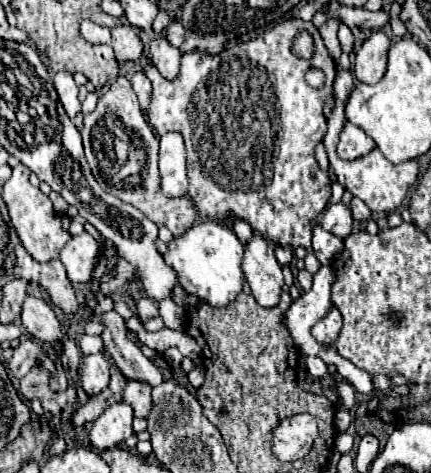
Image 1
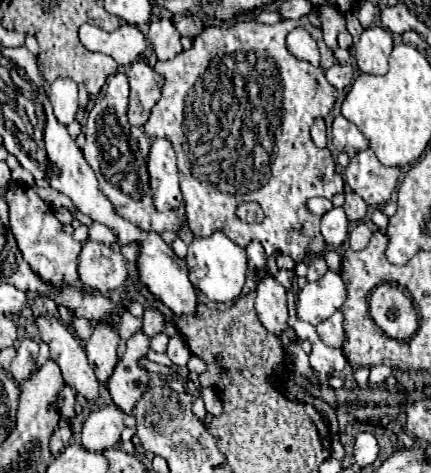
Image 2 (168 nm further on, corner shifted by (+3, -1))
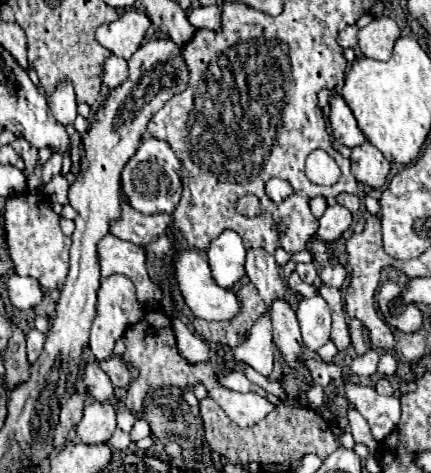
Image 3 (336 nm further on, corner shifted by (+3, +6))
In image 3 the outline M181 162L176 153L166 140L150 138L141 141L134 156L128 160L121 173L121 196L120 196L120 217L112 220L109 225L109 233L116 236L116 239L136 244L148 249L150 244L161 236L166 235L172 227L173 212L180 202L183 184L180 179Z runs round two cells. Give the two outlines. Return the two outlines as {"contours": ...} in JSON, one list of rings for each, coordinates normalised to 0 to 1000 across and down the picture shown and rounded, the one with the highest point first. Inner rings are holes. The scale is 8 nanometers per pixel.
{"contours":[[[[348,292],[327,298],[311,330],[297,338],[281,366],[281,412],[292,412],[297,427],[332,452],[387,450],[401,455],[408,433],[418,427],[425,389],[418,378],[420,342],[385,296]]],[[[292,412],[278,414],[278,459],[260,465],[253,493],[269,505],[343,526],[348,516],[385,497],[399,480],[401,455],[387,450],[332,452],[297,427]]]]}

